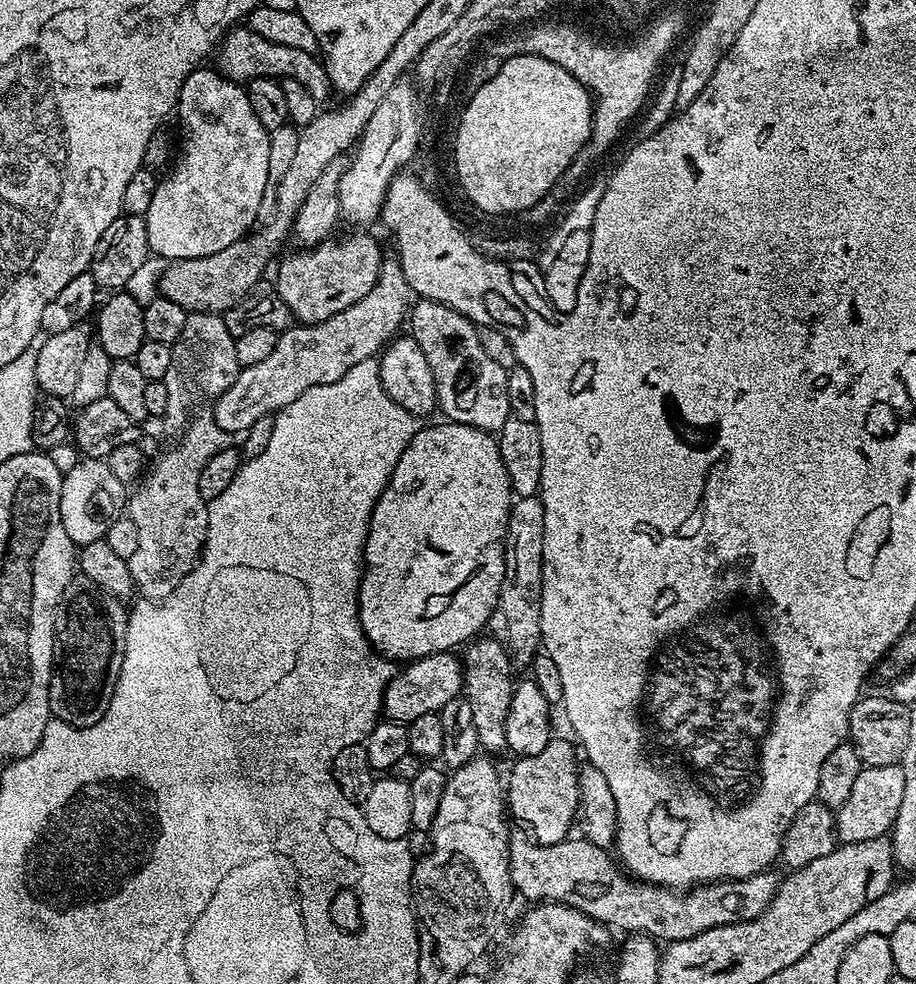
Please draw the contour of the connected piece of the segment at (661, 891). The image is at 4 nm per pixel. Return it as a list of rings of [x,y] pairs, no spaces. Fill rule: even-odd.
[[[513,831],[508,838],[510,878],[519,895],[521,892],[528,902],[568,904],[601,925],[613,924],[624,934],[647,934],[657,942],[694,938],[714,926],[758,918],[780,889],[781,873],[765,870],[741,880],[713,880],[691,890],[673,890],[629,878],[605,849],[594,846],[587,838],[538,844],[527,831],[519,831]]]

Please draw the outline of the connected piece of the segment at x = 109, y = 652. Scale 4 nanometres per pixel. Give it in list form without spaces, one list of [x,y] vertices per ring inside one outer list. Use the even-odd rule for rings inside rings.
[[[73,575],[66,586],[56,607],[56,647],[48,687],[48,706],[55,719],[75,728],[89,728],[106,714],[126,646],[128,612],[123,606],[119,599],[84,575]]]

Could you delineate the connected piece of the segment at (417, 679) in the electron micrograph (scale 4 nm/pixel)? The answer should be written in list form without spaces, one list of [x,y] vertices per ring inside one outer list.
[[[455,651],[439,652],[411,661],[405,672],[397,671],[384,691],[382,712],[387,719],[397,720],[399,724],[414,722],[421,714],[439,712],[450,698],[461,695],[464,686],[464,666]]]

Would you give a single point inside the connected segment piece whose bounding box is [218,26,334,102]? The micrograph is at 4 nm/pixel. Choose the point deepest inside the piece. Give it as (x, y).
(244, 55)

